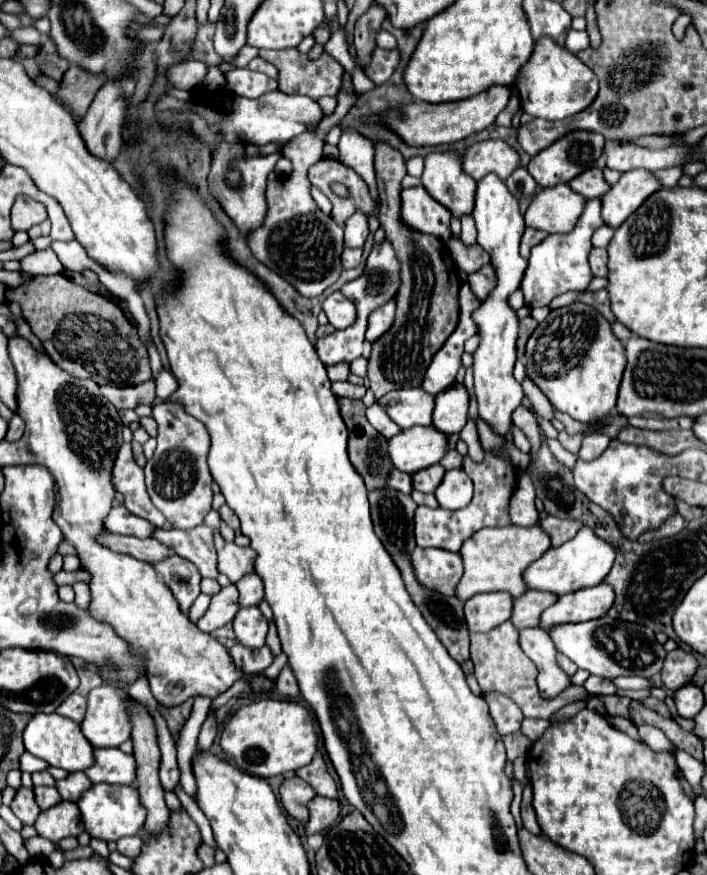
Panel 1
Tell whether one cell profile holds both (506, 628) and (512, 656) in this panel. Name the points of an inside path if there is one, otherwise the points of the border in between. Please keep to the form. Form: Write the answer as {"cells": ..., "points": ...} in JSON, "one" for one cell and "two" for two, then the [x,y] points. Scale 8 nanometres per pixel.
{"cells":"one","points":[[507,642]]}

